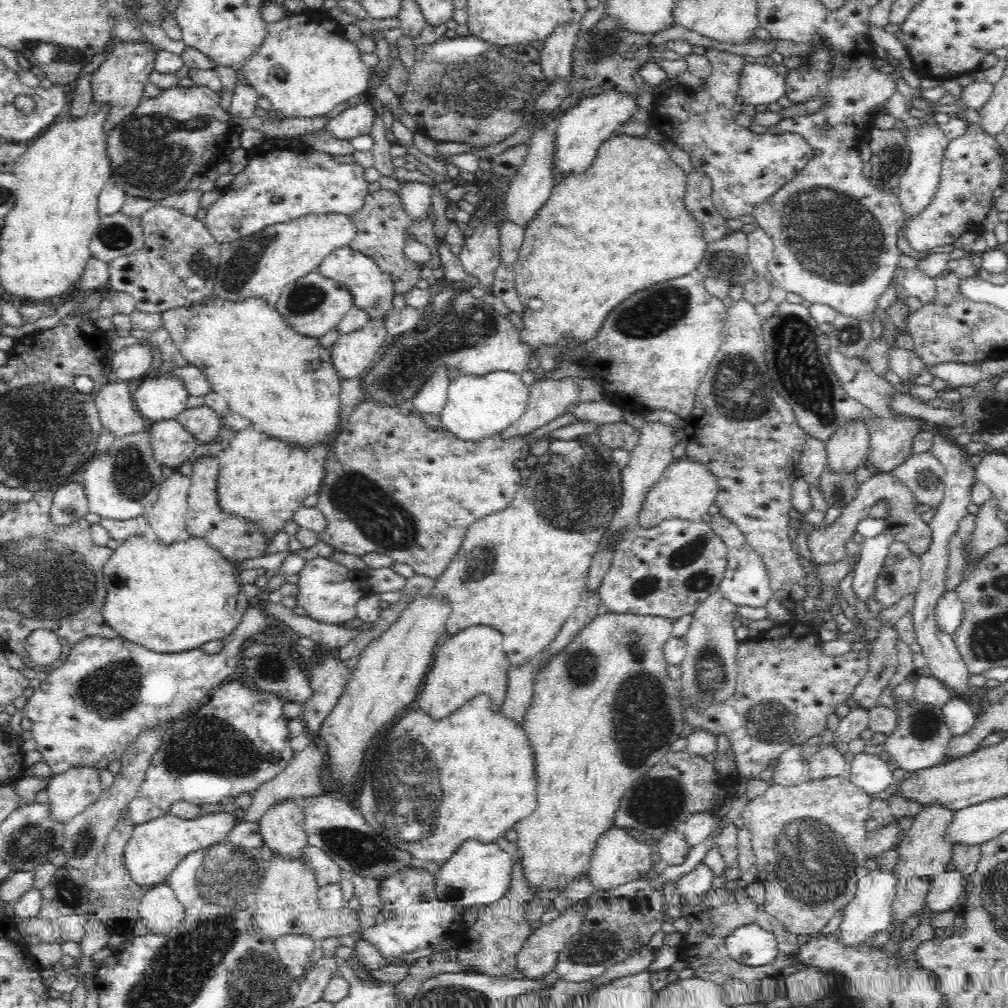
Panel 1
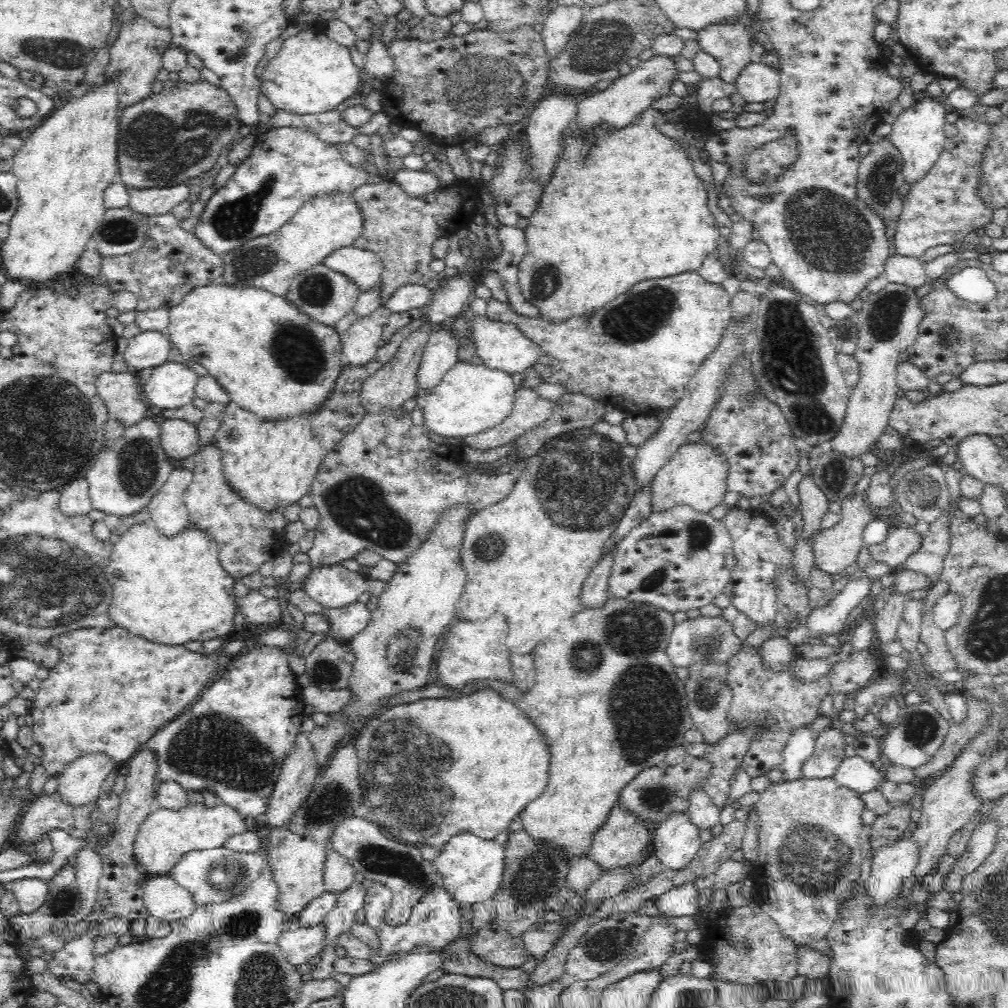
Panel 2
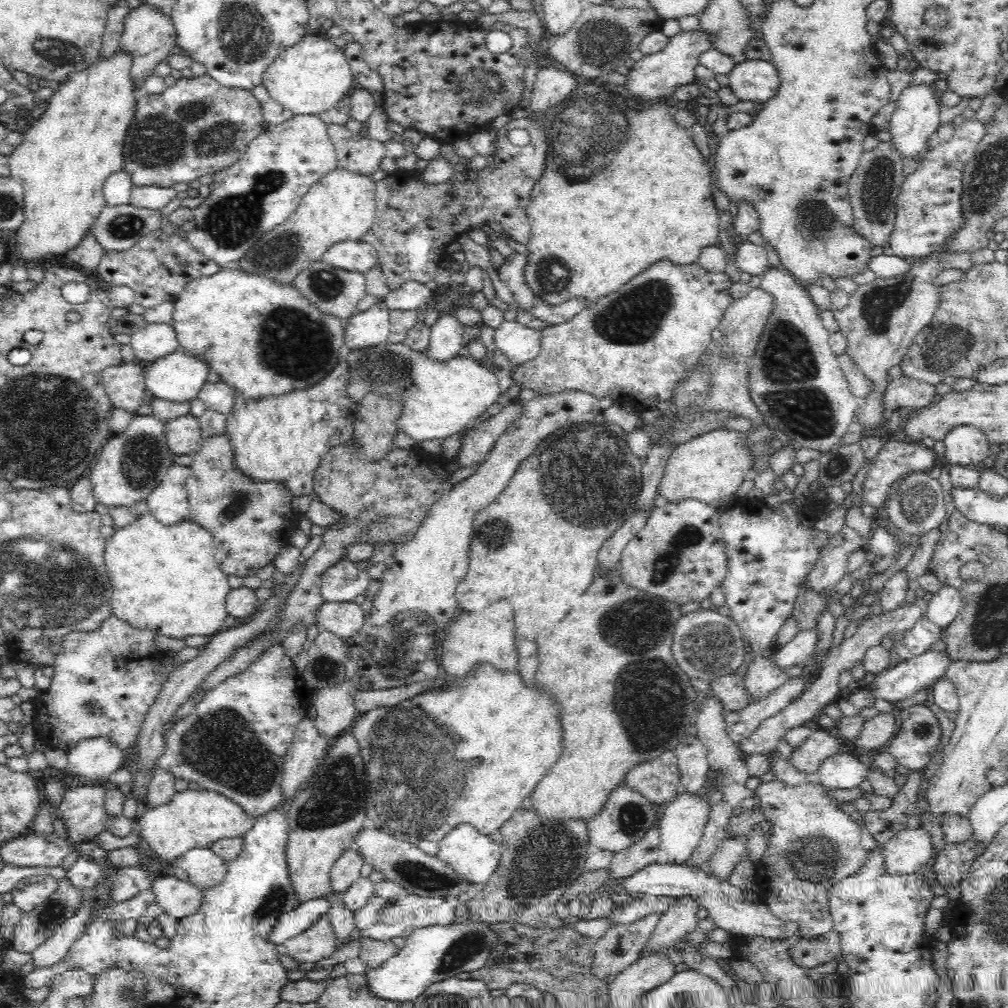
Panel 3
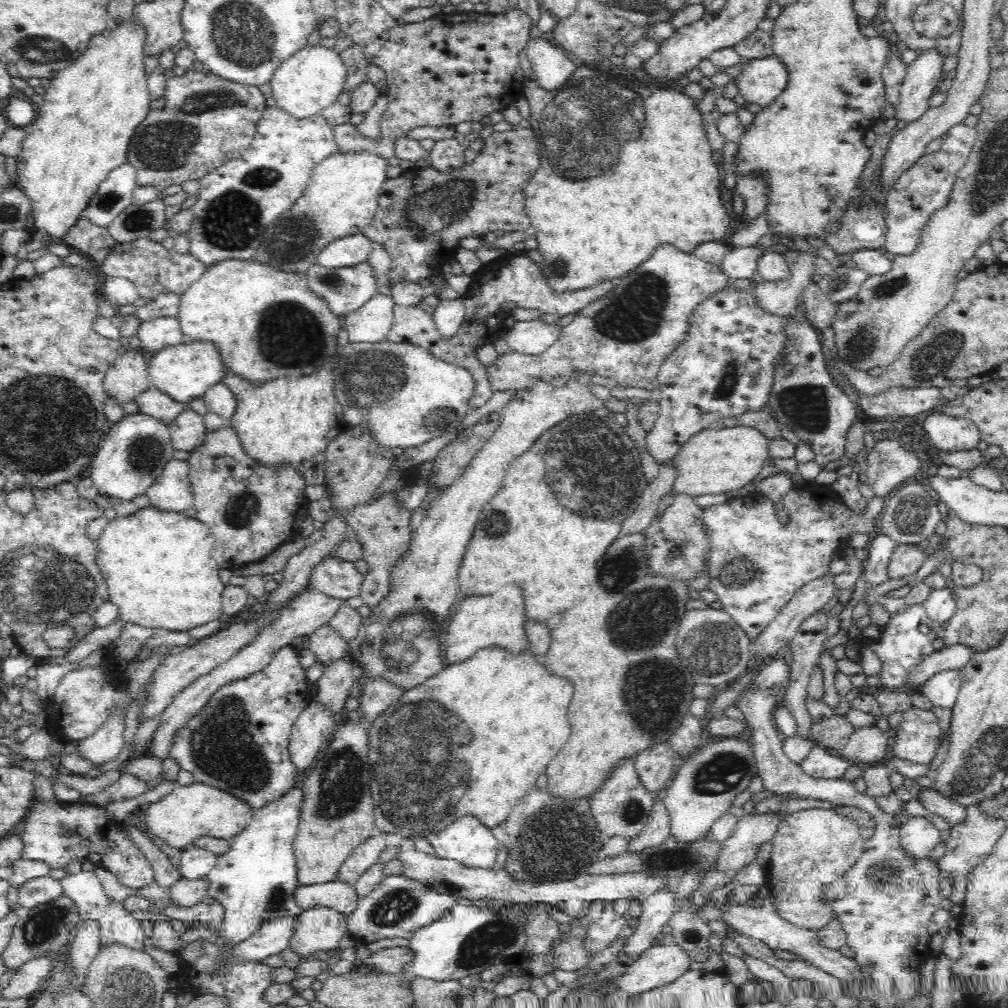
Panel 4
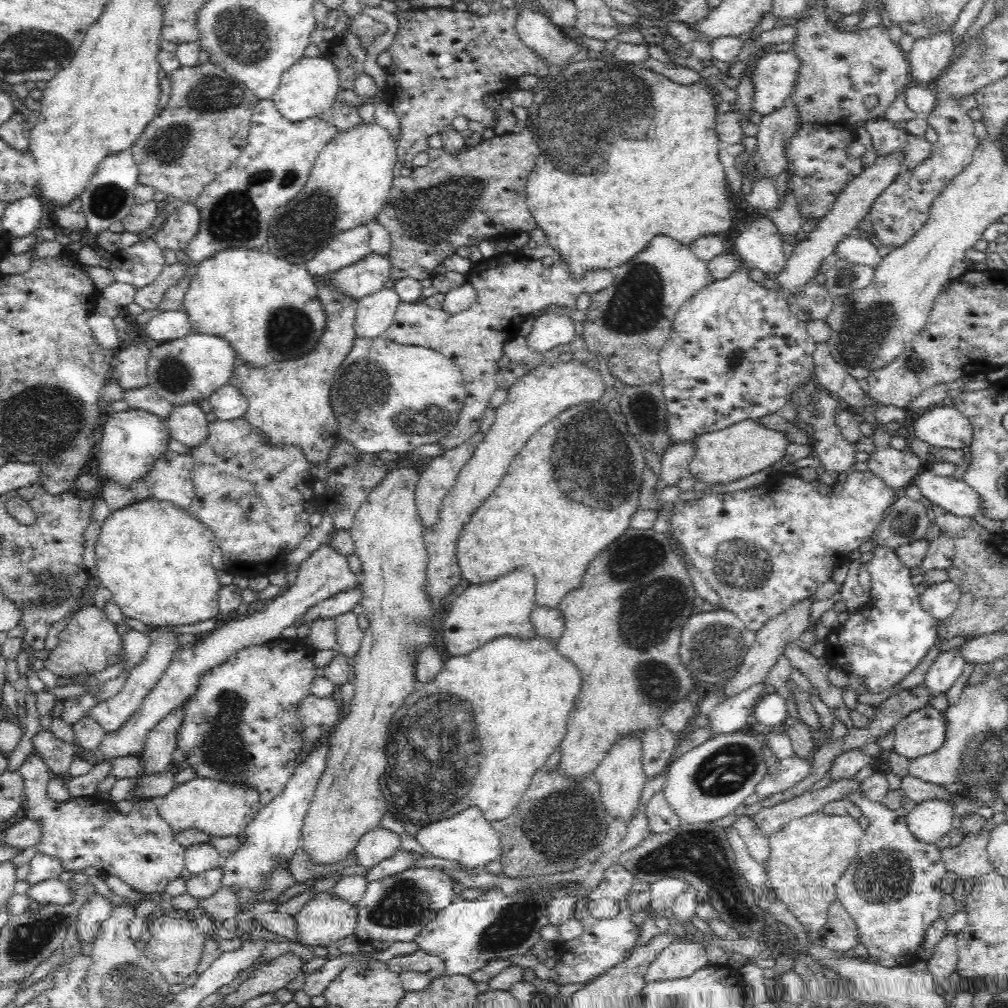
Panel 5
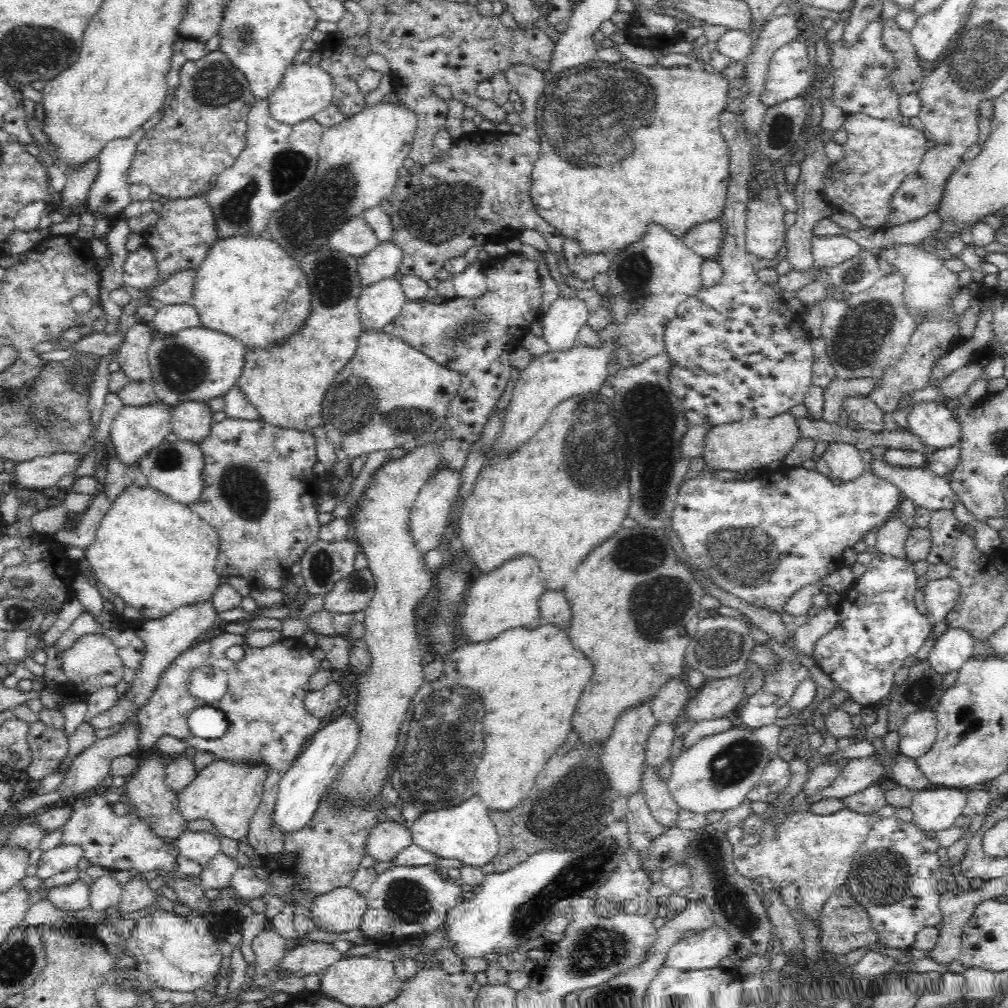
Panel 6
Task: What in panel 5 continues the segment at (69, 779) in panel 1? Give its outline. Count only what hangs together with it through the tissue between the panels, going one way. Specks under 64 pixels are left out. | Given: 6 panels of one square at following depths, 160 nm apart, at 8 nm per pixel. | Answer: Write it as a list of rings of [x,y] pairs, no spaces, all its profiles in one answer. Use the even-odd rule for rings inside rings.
[[[146,624],[146,632],[144,632],[146,633],[148,642],[146,654],[144,654],[142,660],[136,666],[126,672],[126,683],[122,690],[106,702],[92,706],[84,715],[92,715],[92,719],[105,732],[116,732],[138,710],[143,698],[154,690],[155,684],[158,684],[158,681],[162,678],[161,676],[165,668],[170,664],[171,658],[182,650],[181,642],[179,642],[182,633],[176,631],[177,627],[173,626],[173,624],[168,624],[168,626],[152,626],[151,624]]]

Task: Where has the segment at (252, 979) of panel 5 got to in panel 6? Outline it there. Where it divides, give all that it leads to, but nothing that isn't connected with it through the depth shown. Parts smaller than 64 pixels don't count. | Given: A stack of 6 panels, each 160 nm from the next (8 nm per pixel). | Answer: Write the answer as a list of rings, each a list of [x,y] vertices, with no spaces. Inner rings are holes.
[[[304,942],[296,945],[282,958],[282,969],[287,974],[303,977],[306,975],[322,975],[326,968],[343,958],[333,944],[324,942]]]

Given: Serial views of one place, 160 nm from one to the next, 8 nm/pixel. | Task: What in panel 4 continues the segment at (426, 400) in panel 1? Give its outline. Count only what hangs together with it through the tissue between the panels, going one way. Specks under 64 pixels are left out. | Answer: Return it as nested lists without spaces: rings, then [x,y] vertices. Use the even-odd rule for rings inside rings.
[[[466,297],[450,298],[450,300],[442,300],[437,304],[433,312],[433,321],[435,322],[437,332],[444,338],[452,338],[460,324],[465,318],[465,300]]]

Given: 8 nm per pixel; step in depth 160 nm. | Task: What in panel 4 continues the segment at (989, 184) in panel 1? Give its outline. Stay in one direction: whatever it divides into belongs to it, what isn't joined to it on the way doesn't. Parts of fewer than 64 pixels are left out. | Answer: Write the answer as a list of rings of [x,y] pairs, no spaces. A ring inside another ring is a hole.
[[[956,124],[947,133],[940,148],[932,154],[920,157],[906,172],[899,176],[885,197],[884,247],[895,255],[912,254],[930,215],[942,209],[948,202],[957,172],[967,163],[978,133],[974,127]]]

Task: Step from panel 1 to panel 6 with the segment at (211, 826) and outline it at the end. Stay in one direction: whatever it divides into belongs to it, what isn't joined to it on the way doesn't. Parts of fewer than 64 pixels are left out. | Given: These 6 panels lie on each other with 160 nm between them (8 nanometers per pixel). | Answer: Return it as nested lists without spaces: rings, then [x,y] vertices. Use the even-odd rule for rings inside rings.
[[[214,760],[200,767],[195,779],[177,792],[178,807],[184,820],[209,820],[216,831],[226,838],[244,841],[249,824],[263,797],[269,767],[266,764],[245,764],[237,760]]]

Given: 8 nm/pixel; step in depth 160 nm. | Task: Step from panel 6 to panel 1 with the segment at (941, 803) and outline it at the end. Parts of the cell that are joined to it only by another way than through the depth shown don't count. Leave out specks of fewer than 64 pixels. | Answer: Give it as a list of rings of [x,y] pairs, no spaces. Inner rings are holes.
[[[878,866],[870,870],[867,876],[858,882],[854,899],[842,910],[844,920],[838,931],[840,943],[844,943],[846,947],[854,947],[870,940],[878,932],[890,930],[896,888],[898,888],[898,874],[895,874],[895,866],[891,869]]]

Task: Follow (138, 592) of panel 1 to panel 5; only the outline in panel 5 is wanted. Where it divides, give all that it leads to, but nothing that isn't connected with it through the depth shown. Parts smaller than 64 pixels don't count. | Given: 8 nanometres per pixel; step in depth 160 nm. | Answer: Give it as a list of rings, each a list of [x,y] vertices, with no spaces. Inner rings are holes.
[[[148,496],[111,512],[101,523],[100,529],[94,548],[98,580],[101,586],[112,593],[113,600],[124,616],[136,618],[145,625],[180,626],[215,619],[219,614],[218,596],[221,585],[211,561],[218,544],[210,528],[187,509]]]

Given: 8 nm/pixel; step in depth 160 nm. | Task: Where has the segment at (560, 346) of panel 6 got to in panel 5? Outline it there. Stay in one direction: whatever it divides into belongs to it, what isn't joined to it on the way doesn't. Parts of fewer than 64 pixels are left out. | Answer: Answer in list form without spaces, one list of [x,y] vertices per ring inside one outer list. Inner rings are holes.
[[[559,312],[544,313],[535,320],[527,337],[528,348],[544,352],[559,344],[568,344],[575,336],[575,323],[569,315]]]

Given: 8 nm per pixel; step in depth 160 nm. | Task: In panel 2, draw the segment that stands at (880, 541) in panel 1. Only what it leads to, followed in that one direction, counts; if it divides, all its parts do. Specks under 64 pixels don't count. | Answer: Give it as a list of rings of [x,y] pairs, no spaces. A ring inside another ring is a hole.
[[[864,576],[861,580],[849,581],[846,586],[831,600],[829,605],[812,609],[808,620],[788,631],[786,638],[790,644],[802,645],[812,639],[822,640],[822,636],[840,634],[845,628],[850,612],[865,601],[864,596],[870,592],[870,579]]]

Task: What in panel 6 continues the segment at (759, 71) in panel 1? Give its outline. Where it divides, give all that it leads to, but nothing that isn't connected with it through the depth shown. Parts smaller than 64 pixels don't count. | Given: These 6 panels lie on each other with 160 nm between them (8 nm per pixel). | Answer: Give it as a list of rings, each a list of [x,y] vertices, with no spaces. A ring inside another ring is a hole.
[[[803,38],[778,48],[768,67],[761,103],[770,107],[804,95],[814,79],[811,54],[811,47]]]

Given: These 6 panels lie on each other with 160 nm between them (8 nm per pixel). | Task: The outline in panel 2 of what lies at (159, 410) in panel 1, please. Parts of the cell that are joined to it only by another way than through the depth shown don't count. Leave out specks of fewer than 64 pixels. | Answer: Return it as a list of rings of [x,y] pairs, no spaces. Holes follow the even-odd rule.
[[[184,360],[166,361],[153,368],[144,390],[152,408],[174,411],[193,402],[199,380]]]

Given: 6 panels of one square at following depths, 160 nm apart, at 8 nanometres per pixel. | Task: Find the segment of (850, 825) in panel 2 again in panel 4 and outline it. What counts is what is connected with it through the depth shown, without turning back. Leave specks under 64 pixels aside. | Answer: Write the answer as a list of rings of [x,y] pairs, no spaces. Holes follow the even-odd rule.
[[[810,808],[789,814],[778,825],[771,840],[772,860],[767,871],[767,888],[778,915],[795,926],[817,932],[835,913],[825,898],[827,887],[850,870],[864,852],[861,827],[841,812]]]

